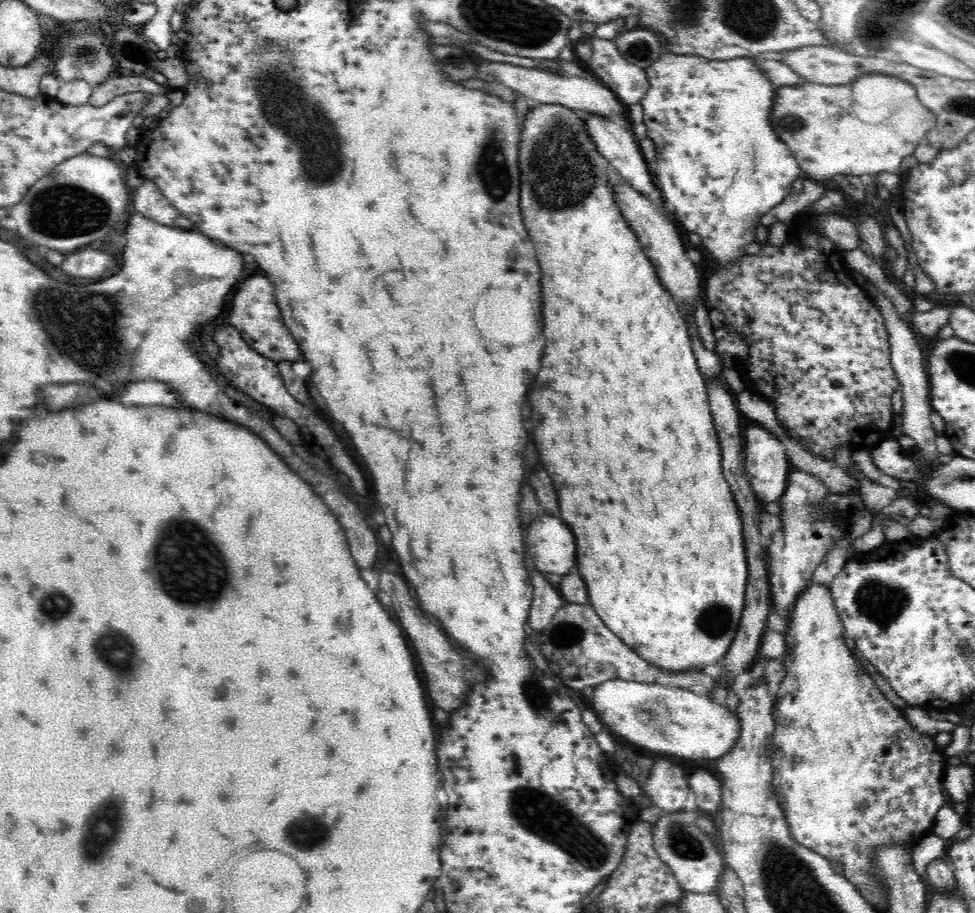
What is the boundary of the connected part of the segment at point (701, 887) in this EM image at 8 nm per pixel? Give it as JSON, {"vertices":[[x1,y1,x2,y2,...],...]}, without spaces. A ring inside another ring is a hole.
{"vertices":[[686,809,674,812,674,814,662,812,662,816,652,824,654,849,658,857,671,868,674,877,678,879,685,891,714,894,716,886,720,884,726,864,710,836,696,826,698,817,700,816,696,811,687,812]]}

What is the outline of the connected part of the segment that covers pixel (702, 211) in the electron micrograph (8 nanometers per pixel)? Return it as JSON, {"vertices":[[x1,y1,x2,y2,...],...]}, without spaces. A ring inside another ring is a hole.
{"vertices":[[668,51,663,56,645,68,649,78,650,88,641,98,643,106,643,123,647,128,649,137,656,145,656,160,658,163,658,186,662,193,663,207,671,214,673,220,681,224,686,230,696,232,702,237,701,244,706,248,706,252,712,254,712,258,720,265,720,268,736,263,739,259,746,257,744,248,752,242,756,242,756,228,760,225,760,220,766,212,770,212,774,206,782,204,790,196,790,188,794,180,804,176,800,170,799,162,796,161,795,154,791,147,783,140,770,124,769,114,772,110,775,86,768,77,759,69,757,62,760,58,734,58,732,60,708,60,704,57,692,55,676,55]]}

